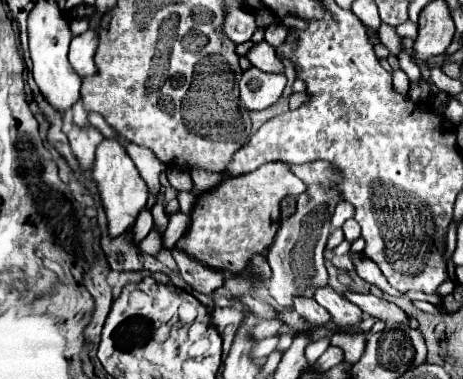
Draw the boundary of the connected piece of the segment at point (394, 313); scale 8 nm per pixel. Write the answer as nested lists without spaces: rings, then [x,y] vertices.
[[[344,293],[344,297],[348,301],[352,301],[354,305],[358,305],[366,315],[370,317],[376,317],[384,323],[408,323],[408,315],[394,303],[382,299],[382,297],[376,297],[376,295],[366,295],[366,293]]]

